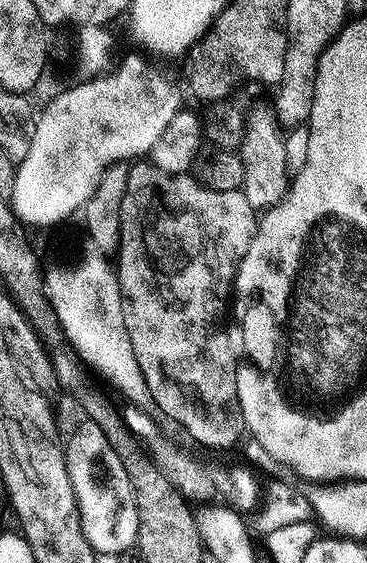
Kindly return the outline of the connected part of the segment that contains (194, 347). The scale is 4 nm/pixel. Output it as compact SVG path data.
M138 159L126 169L126 186L124 187L124 197L120 203L119 217L116 272L122 296L124 327L128 329L128 339L132 339L132 355L136 355L140 375L144 375L144 383L148 385L152 399L156 399L157 412L166 416L168 420L175 421L196 444L203 445L206 449L230 449L238 440L240 440L239 442L243 440L247 427L244 423L244 415L240 411L240 399L236 395L236 367L238 363L235 346L234 349L230 346L230 337L226 334L226 321L228 325L228 310L232 305L234 280L244 255L248 255L248 247L252 247L252 239L258 230L259 214L240 191L212 191L208 186L200 184L197 176L190 173L165 173L149 160Z

